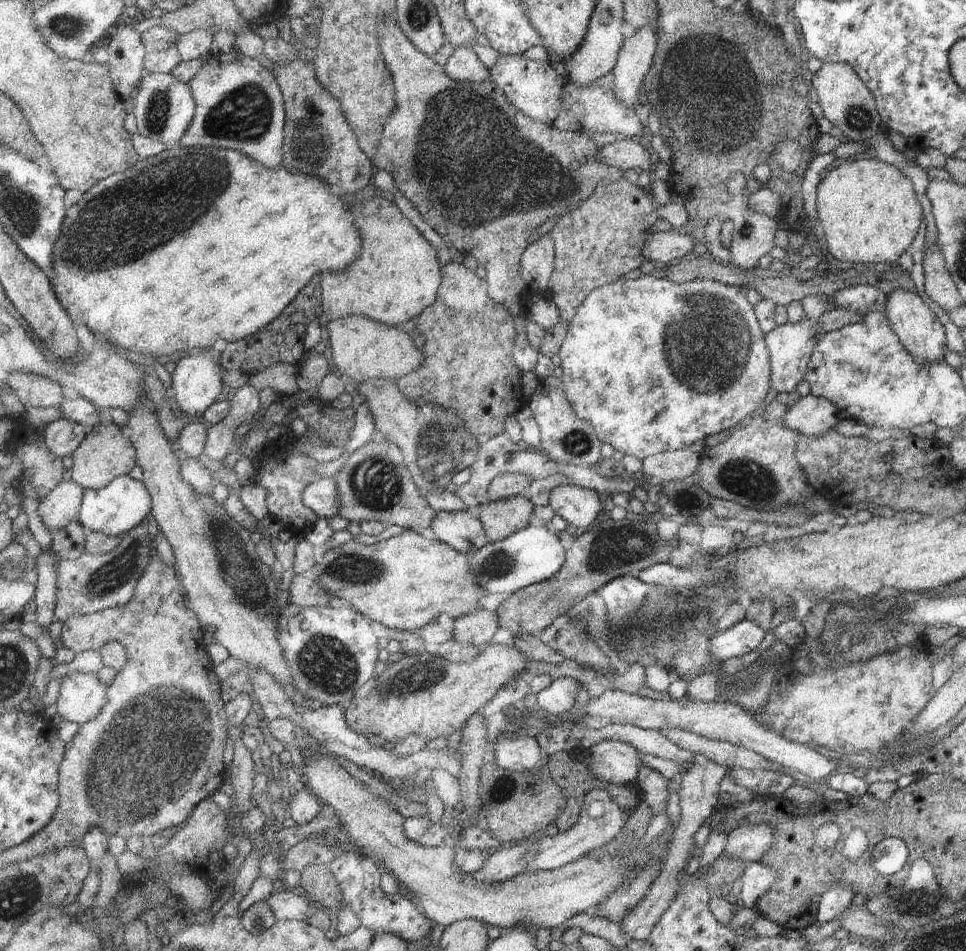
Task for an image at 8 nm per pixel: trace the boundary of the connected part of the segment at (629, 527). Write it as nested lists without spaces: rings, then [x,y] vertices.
[[[630,515],[621,521],[605,519],[575,538],[572,547],[566,551],[563,568],[553,578],[521,588],[499,603],[495,609],[499,628],[506,628],[517,637],[537,637],[555,622],[555,618],[567,614],[569,608],[579,604],[591,592],[597,592],[601,585],[617,577],[638,576],[659,562],[669,562],[677,542],[665,542],[657,532],[657,524],[647,522],[647,526],[637,528],[629,519]]]

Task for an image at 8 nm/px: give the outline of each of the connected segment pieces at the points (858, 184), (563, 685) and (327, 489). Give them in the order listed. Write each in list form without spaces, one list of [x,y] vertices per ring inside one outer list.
[[[849,159],[846,162],[843,162],[838,167],[834,167],[829,170],[823,179],[818,182],[816,186],[816,222],[817,228],[820,232],[820,242],[822,247],[836,260],[836,261],[845,261],[850,263],[866,262],[867,264],[877,264],[877,263],[892,263],[896,262],[899,255],[909,248],[911,240],[915,236],[919,222],[923,220],[923,213],[925,208],[919,205],[919,201],[915,197],[915,191],[911,187],[911,181],[905,177],[897,168],[888,163],[882,162],[879,159]]]
[[[559,677],[536,695],[537,702],[547,714],[561,716],[573,709],[577,692],[583,686],[584,683],[571,677]]]
[[[323,476],[305,487],[302,492],[305,506],[320,517],[333,518],[340,511],[339,489],[332,477]]]

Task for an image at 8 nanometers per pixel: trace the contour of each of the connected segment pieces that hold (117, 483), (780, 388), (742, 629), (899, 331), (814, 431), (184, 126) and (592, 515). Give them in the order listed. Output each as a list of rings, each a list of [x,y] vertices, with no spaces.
[[[128,475],[114,478],[104,489],[87,489],[79,511],[78,521],[87,529],[105,533],[110,537],[119,537],[130,533],[135,527],[145,522],[152,514],[153,501],[143,480],[135,480]]]
[[[803,317],[794,323],[785,323],[765,334],[765,346],[770,358],[769,386],[776,392],[791,392],[799,382],[804,380],[807,363],[813,347],[818,341],[815,334],[817,321]]]
[[[743,618],[732,627],[713,633],[709,638],[710,653],[718,660],[718,664],[731,656],[733,658],[743,656],[743,654],[755,650],[767,632],[772,632],[772,629],[763,630],[753,621]]]
[[[896,288],[885,296],[884,315],[889,323],[889,328],[912,356],[912,359],[917,364],[943,360],[945,353],[944,329],[929,307],[917,296],[917,293],[913,290]]]
[[[808,394],[787,406],[782,425],[803,436],[814,437],[833,429],[838,422],[835,418],[836,410],[837,408],[823,397]]]
[[[147,73],[141,80],[141,90],[135,100],[135,118],[139,134],[163,144],[179,144],[196,115],[196,102],[187,83],[177,80],[171,73]]]
[[[575,485],[555,486],[549,495],[549,505],[575,528],[589,528],[599,518],[601,509],[607,507],[604,496]]]

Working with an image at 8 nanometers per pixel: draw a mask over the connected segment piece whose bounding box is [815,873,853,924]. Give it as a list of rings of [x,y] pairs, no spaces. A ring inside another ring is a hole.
[[[837,873],[832,875],[830,887],[821,895],[818,909],[815,915],[815,922],[819,924],[828,923],[837,919],[851,902],[851,892],[837,883]]]

